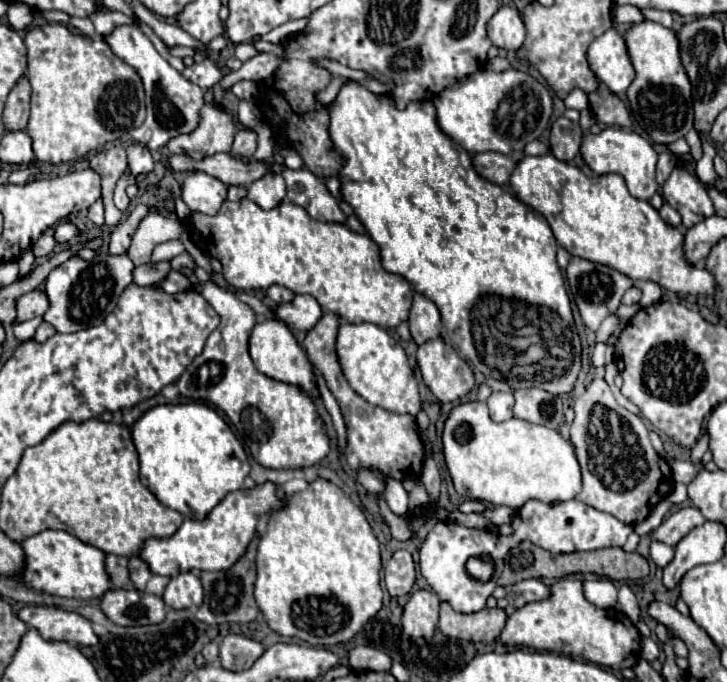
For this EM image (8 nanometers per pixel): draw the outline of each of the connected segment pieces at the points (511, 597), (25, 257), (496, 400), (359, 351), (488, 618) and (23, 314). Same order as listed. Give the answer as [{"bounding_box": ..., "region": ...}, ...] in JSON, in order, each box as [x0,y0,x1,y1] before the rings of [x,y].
[{"bounding_box":[508,579,550,609],"region":[[[526,579],[526,581],[520,581],[512,587],[508,587],[508,603],[516,609],[532,603],[532,601],[540,601],[540,599],[546,599],[550,593],[550,587],[544,585],[540,579]]]},{"bounding_box":[18,248,35,280],"region":[[[31,248],[26,249],[26,251],[22,252],[22,255],[20,255],[20,260],[18,260],[18,265],[20,267],[20,272],[19,272],[19,280],[25,278],[29,272],[30,272],[30,267],[33,267],[35,257],[32,253]]]},{"bounding_box":[486,393,514,423],"region":[[[492,393],[490,399],[486,401],[490,409],[490,417],[496,423],[512,419],[512,401],[514,401],[512,393]]]},{"bounding_box":[336,323,422,417],"region":[[[342,323],[336,341],[338,361],[350,387],[368,403],[398,415],[416,417],[422,411],[422,395],[418,381],[410,369],[402,345],[382,327],[374,323]]]},{"bounding_box":[440,601,506,643],"region":[[[446,601],[440,605],[440,631],[452,639],[464,641],[484,641],[492,643],[500,637],[506,625],[506,611],[504,609],[482,609],[478,613],[458,613]]]},{"bounding_box":[14,291,48,323],"region":[[[30,291],[30,293],[24,293],[18,301],[16,301],[16,319],[14,323],[22,323],[22,321],[28,321],[36,315],[44,315],[48,309],[48,299],[42,291]]]}]

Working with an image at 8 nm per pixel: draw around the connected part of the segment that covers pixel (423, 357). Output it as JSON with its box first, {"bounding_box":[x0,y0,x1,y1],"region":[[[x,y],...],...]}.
{"bounding_box":[418,337,476,403],"region":[[[440,337],[418,347],[418,365],[422,379],[440,403],[452,403],[476,387],[472,367]]]}

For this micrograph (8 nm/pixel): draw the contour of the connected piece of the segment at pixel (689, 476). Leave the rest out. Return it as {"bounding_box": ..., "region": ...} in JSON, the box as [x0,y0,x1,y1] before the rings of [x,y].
{"bounding_box":[670,459,702,485],"region":[[[672,459],[670,461],[670,467],[672,467],[672,477],[674,477],[674,481],[676,483],[684,483],[684,485],[688,485],[694,477],[696,477],[696,473],[702,469],[702,463],[698,463],[698,465],[692,465],[690,461],[678,461],[678,459]]]}

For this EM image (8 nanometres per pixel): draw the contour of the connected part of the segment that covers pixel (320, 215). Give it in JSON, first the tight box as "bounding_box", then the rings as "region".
{"bounding_box":[284,169,346,223],"region":[[[284,169],[284,179],[288,187],[288,201],[304,207],[312,219],[346,223],[346,215],[342,213],[338,199],[330,195],[326,185],[312,171]]]}

